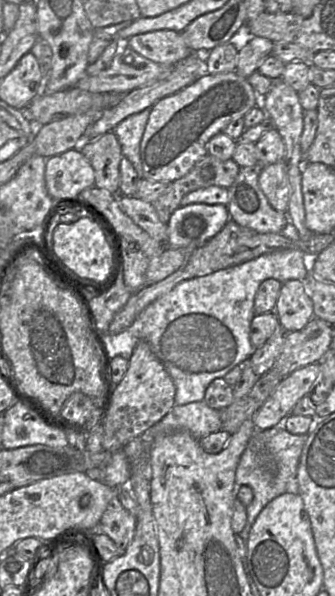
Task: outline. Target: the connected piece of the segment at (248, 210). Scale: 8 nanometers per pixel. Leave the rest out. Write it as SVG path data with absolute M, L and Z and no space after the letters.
M240 168L228 189L229 219L258 233L281 233L289 222L287 213L275 210L268 202L258 182L257 168Z

